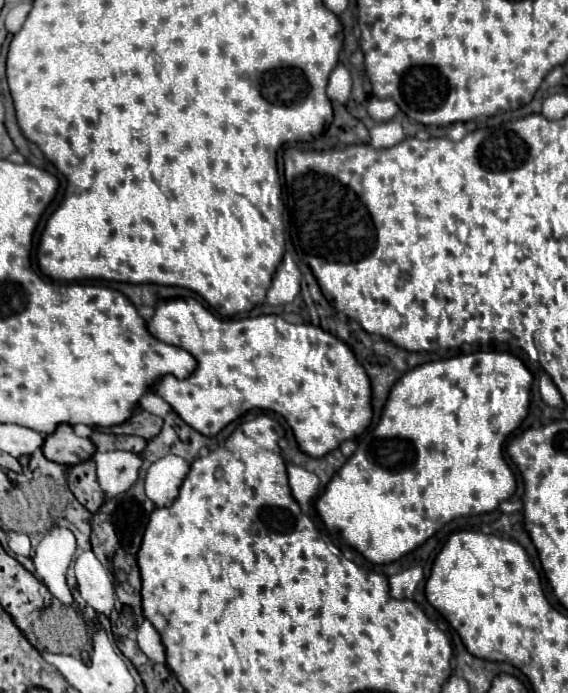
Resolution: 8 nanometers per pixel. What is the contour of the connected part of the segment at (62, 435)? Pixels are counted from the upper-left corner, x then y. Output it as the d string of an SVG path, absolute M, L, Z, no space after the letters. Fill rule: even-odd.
M60 425L56 433L44 439L42 451L50 461L56 461L62 465L76 465L76 463L90 461L92 455L96 453L96 447L90 439L78 437L72 425Z

